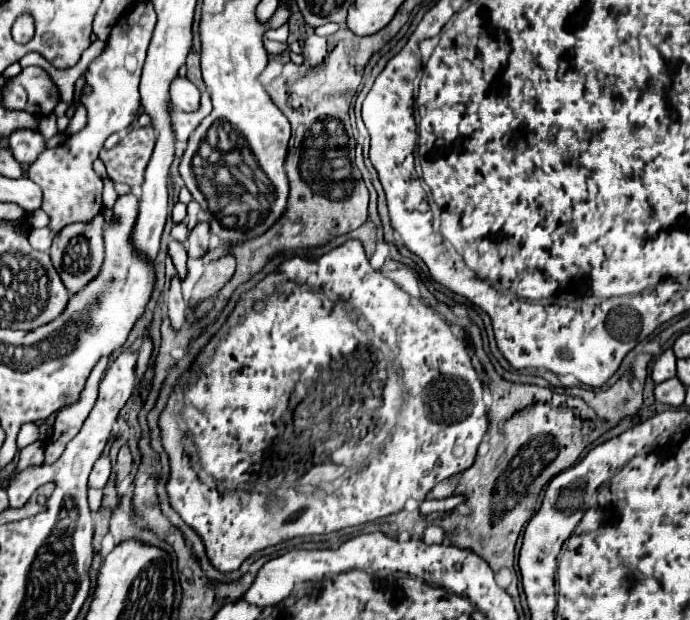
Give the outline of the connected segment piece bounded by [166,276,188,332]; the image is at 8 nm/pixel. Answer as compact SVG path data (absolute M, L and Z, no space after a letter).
M174 276L172 280L172 286L170 286L170 294L168 294L168 320L172 324L172 328L178 332L180 326L184 324L186 320L186 302L182 298L182 292L180 292L180 280L178 276Z

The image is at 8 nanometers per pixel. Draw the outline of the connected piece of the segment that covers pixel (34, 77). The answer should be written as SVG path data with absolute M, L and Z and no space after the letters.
M28 66L18 76L10 78L8 82L14 82L24 88L26 92L24 110L28 110L28 114L36 118L52 114L60 100L58 86L52 82L50 74L40 66Z

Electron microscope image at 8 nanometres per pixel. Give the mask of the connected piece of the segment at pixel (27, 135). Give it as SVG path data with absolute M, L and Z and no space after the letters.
M16 130L10 134L10 148L20 164L32 164L46 148L46 138L34 130Z

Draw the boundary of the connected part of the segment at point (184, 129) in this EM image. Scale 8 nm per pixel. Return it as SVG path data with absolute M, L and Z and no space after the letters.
M204 92L202 94L202 106L198 112L182 112L182 110L174 110L172 112L172 122L174 122L174 130L176 130L176 140L188 140L190 134L196 130L196 126L200 126L202 118L212 110L210 106L210 94Z

